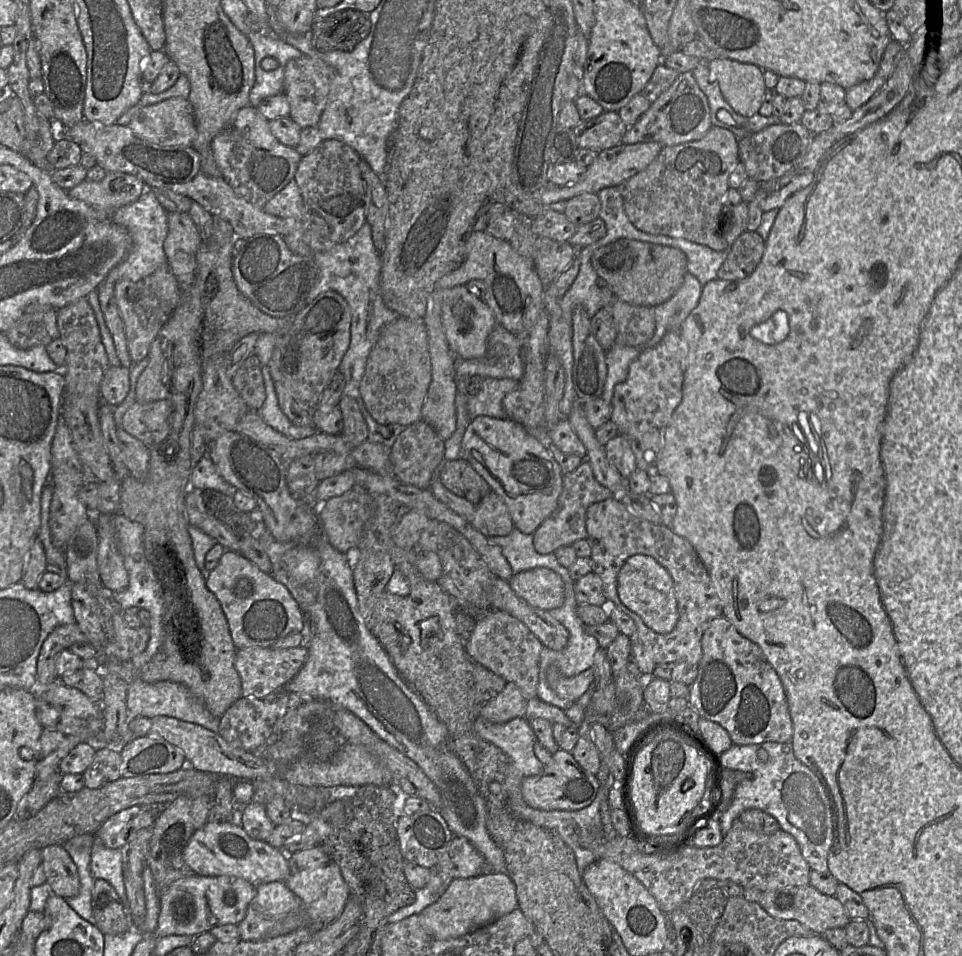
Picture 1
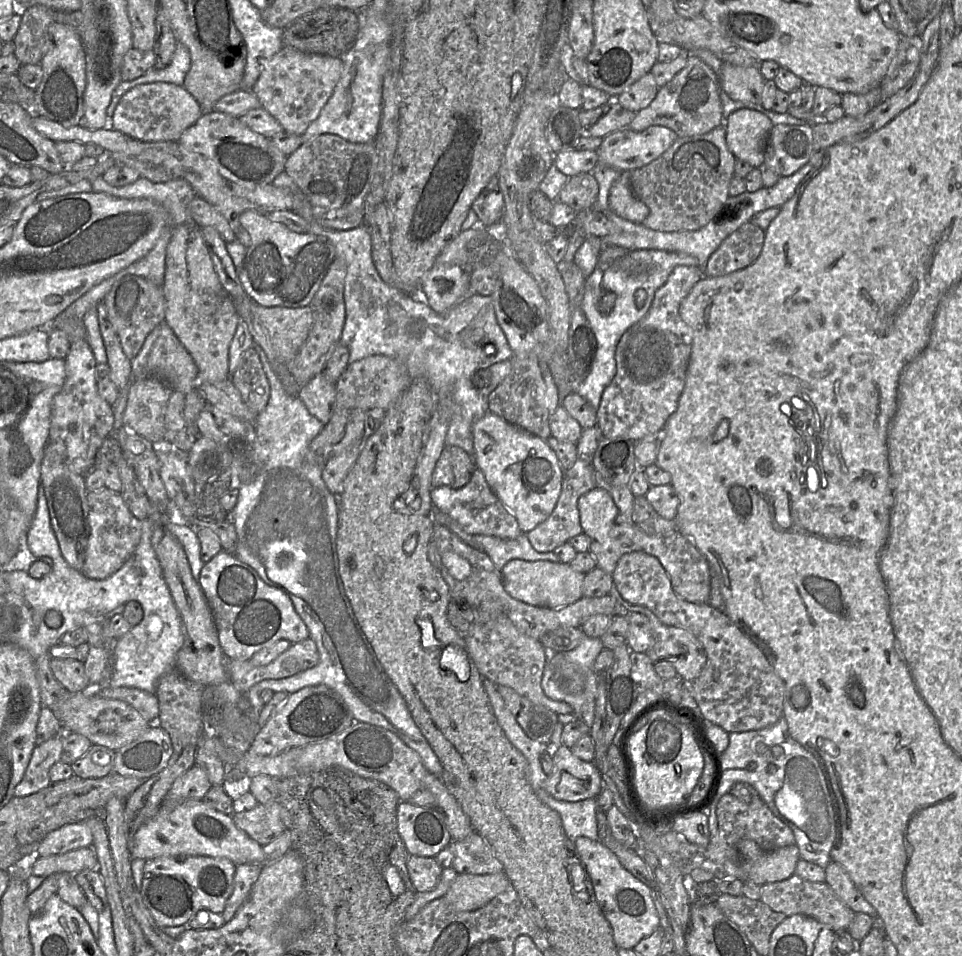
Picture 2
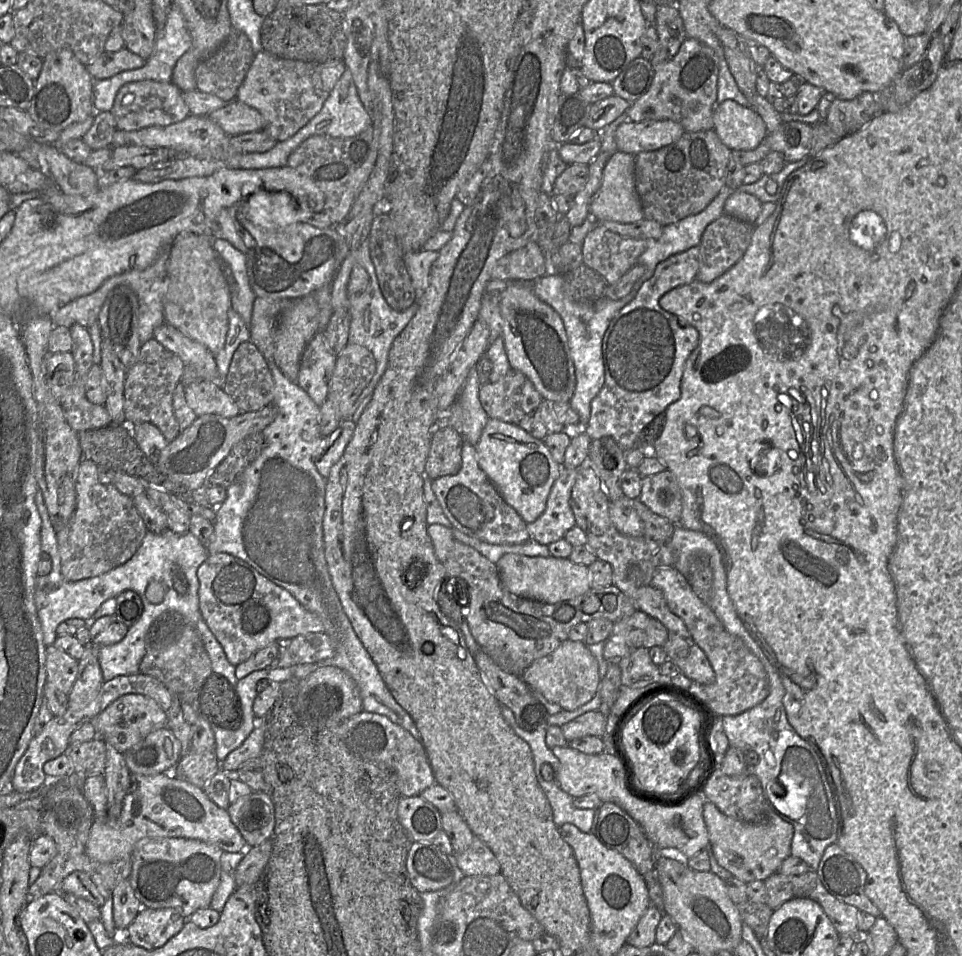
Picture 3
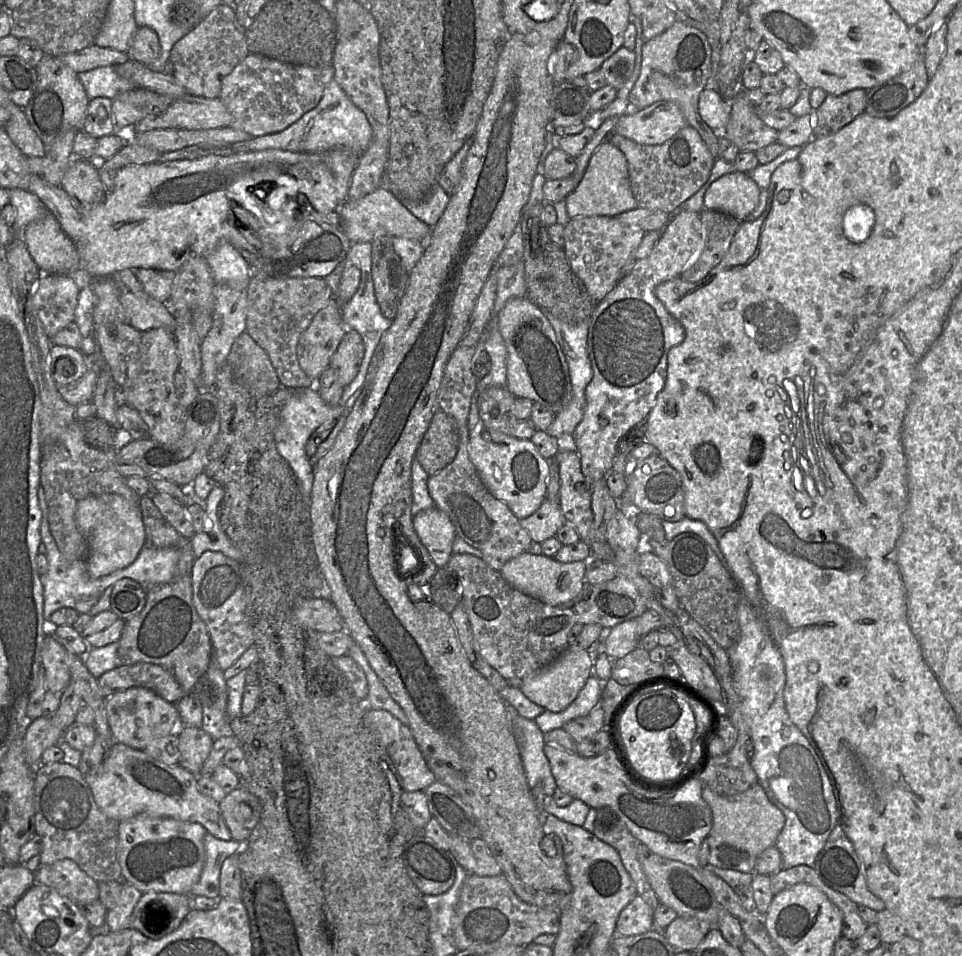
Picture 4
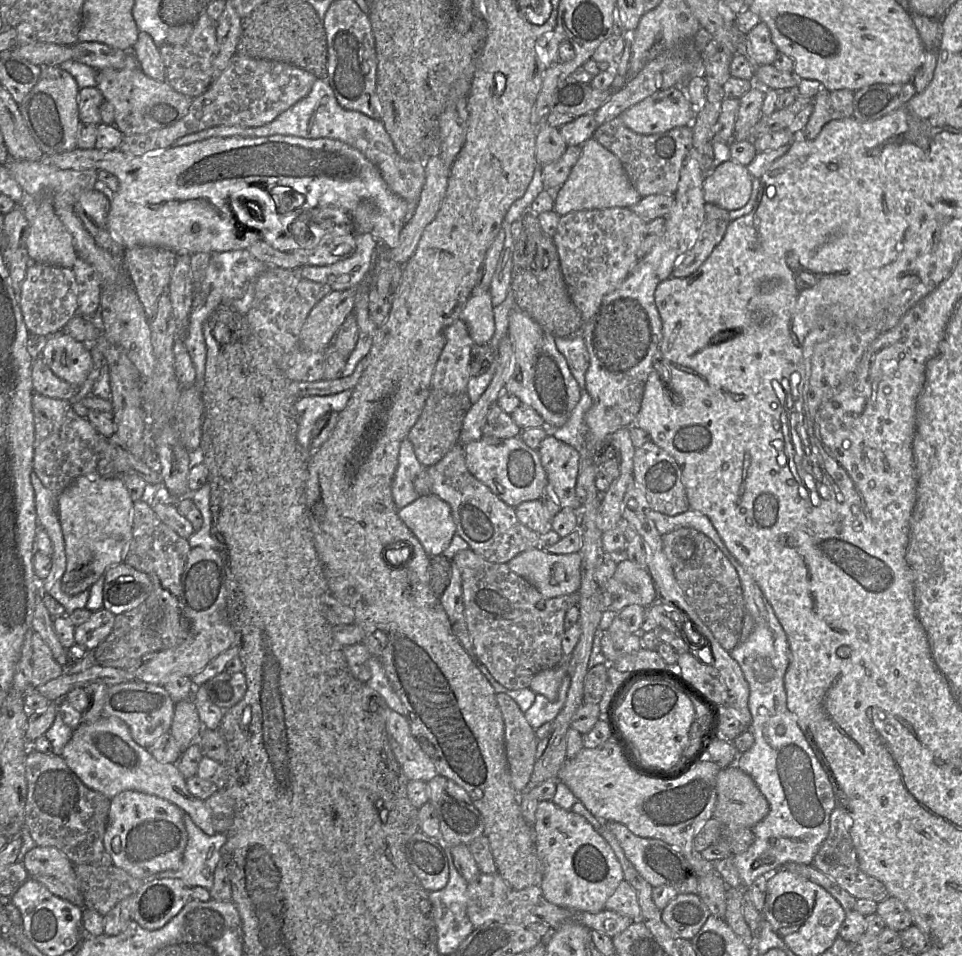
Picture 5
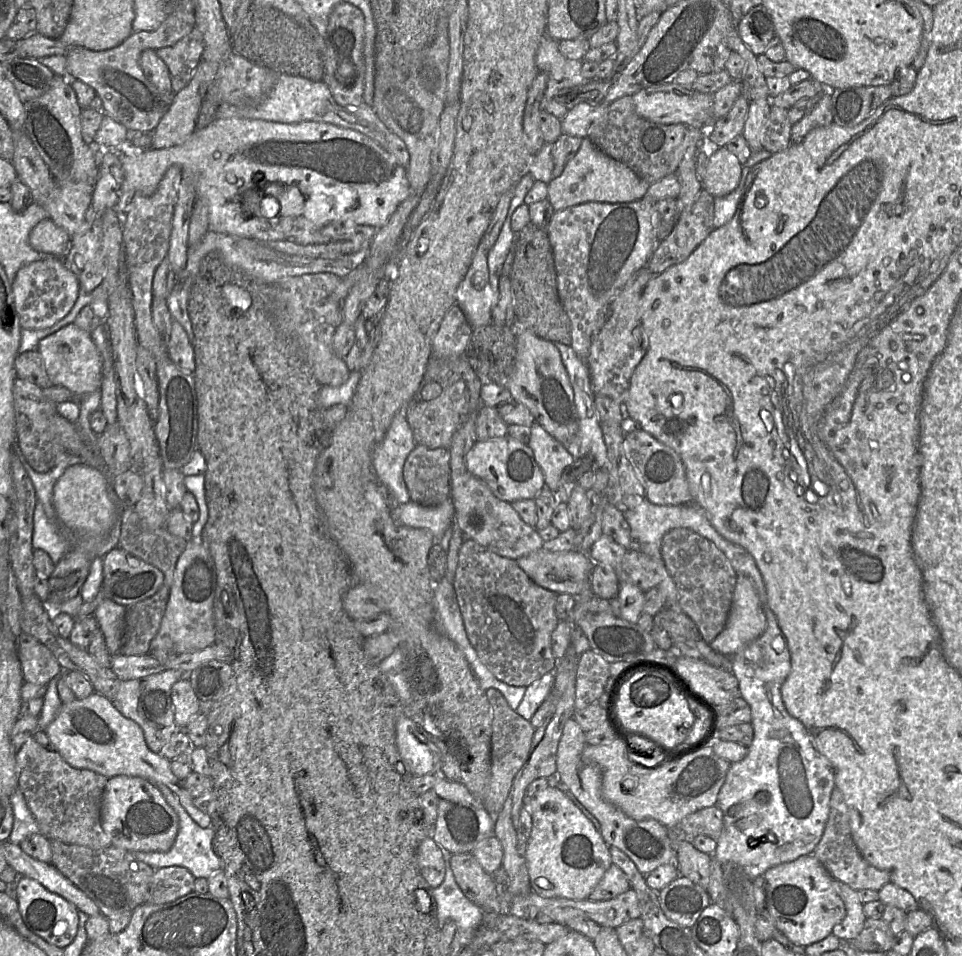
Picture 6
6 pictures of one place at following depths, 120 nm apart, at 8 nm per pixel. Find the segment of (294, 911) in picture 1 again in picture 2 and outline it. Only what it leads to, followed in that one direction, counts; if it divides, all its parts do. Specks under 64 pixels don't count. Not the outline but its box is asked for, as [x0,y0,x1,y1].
[221,863,263,922]

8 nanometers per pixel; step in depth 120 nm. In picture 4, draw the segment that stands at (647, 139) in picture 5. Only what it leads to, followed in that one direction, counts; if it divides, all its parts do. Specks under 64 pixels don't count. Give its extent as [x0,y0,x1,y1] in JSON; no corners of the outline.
[609,125,716,215]

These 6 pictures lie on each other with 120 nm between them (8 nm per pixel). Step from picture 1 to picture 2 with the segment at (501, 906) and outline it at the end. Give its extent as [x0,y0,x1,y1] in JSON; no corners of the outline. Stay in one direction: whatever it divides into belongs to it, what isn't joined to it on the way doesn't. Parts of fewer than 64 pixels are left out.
[444,872,509,911]

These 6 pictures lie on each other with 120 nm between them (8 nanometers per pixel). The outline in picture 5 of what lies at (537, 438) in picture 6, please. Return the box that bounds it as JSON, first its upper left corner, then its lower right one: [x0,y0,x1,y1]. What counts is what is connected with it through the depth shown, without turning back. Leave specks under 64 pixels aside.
[537,433,581,513]

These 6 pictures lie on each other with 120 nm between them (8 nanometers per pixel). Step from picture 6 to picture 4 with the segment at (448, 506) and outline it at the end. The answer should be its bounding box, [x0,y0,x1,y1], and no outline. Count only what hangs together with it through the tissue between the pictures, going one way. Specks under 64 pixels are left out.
[413,506,456,567]

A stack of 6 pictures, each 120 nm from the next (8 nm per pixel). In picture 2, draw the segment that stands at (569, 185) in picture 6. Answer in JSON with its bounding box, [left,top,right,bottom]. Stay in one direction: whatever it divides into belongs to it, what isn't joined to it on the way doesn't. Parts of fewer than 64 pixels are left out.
[609,172,649,223]

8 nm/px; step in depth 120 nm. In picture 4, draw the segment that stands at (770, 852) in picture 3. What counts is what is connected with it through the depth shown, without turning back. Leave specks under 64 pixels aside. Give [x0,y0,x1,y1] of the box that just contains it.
[702,782,785,873]

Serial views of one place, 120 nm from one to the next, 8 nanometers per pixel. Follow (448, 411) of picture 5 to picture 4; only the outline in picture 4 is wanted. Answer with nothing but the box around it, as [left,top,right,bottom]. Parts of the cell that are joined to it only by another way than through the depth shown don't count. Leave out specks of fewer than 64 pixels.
[415,409,460,476]

